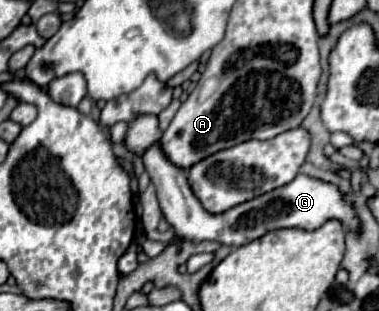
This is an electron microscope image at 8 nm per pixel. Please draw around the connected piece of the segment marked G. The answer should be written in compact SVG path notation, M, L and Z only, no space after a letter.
M153 144L145 154L143 154L143 164L145 170L151 176L151 182L155 184L157 198L161 204L161 210L165 214L165 220L173 226L175 234L179 238L185 238L193 244L199 244L203 240L215 240L225 246L243 246L249 244L251 240L263 236L269 230L279 230L279 228L301 228L301 230L317 230L323 226L327 220L335 218L341 220L345 228L357 228L359 220L353 212L351 206L351 194L341 194L337 186L321 182L317 178L299 174L293 182L275 188L267 194L261 194L249 202L243 202L241 206L235 206L233 210L221 212L221 214L209 214L201 202L193 196L189 184L187 184L187 174L185 170L173 166L159 144Z

